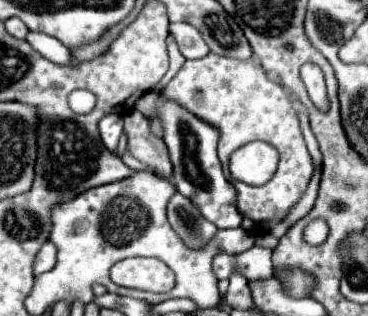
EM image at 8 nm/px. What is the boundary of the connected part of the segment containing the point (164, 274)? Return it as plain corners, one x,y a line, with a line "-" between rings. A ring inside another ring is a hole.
135,257
115,263
111,267
111,279
117,285
153,293
165,293
175,283
173,271
153,257

